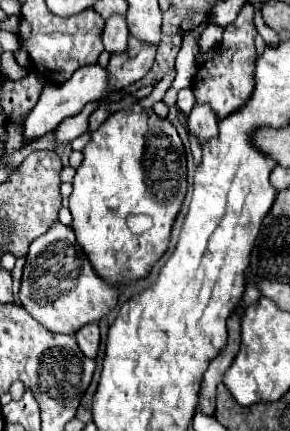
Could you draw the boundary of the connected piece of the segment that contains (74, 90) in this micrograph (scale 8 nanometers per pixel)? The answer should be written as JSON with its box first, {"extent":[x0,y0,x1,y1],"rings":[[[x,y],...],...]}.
{"extent":[24,64,106,140],"rings":[[[94,64],[94,66],[84,66],[82,70],[76,70],[74,76],[70,80],[66,80],[64,84],[52,84],[46,82],[40,94],[38,104],[32,108],[32,112],[28,114],[26,122],[24,122],[24,136],[26,140],[38,140],[48,132],[54,132],[54,128],[68,116],[78,114],[88,102],[96,102],[98,98],[102,98],[106,92],[106,68]]]}

